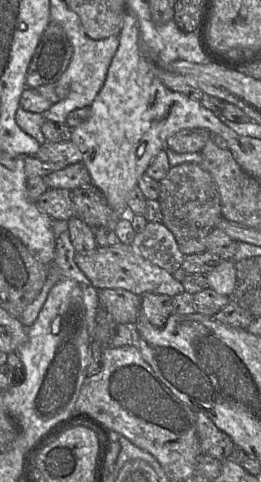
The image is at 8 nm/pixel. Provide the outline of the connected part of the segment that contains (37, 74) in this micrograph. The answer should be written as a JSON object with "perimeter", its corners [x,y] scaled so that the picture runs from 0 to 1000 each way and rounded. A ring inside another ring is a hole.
{"perimeter":[[[192,46],[165,66],[100,151],[100,180],[138,185],[149,178],[215,170],[257,143],[280,112],[280,98],[245,62]]]}

